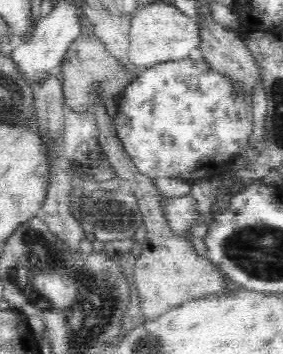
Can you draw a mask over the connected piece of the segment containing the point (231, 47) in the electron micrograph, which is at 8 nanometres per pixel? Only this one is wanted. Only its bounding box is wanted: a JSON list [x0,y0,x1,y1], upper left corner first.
[199,17,262,92]

